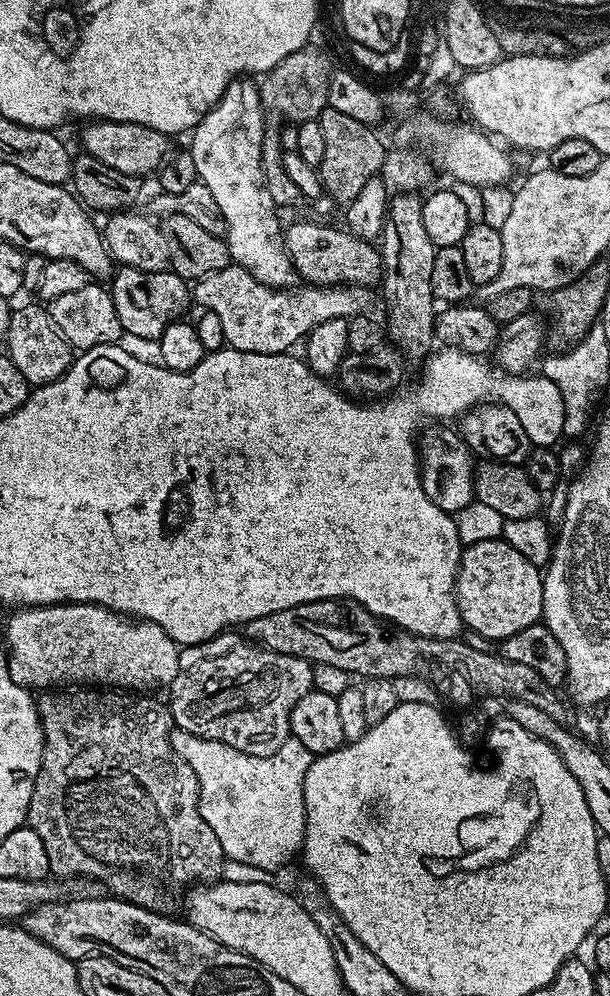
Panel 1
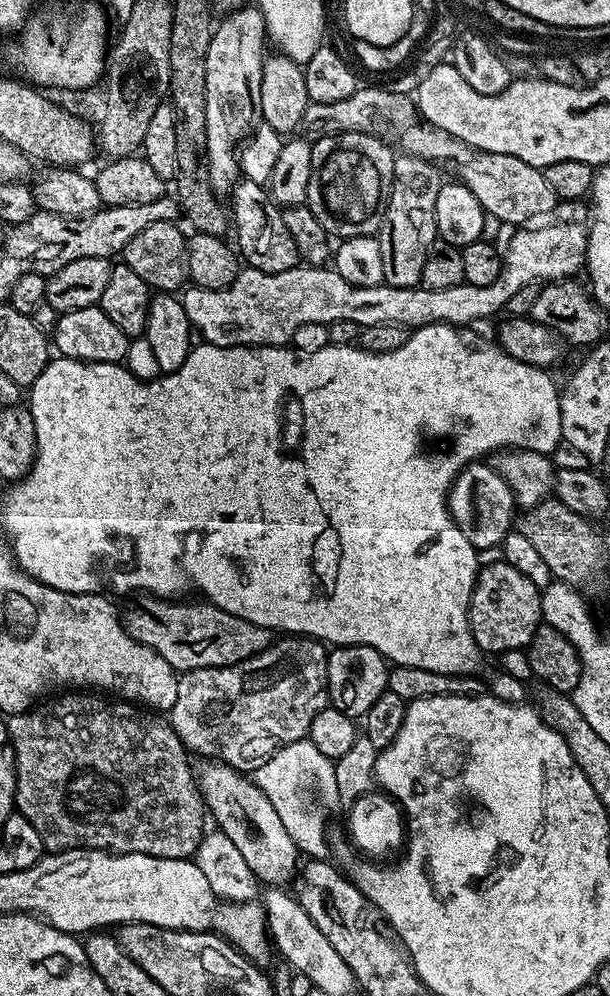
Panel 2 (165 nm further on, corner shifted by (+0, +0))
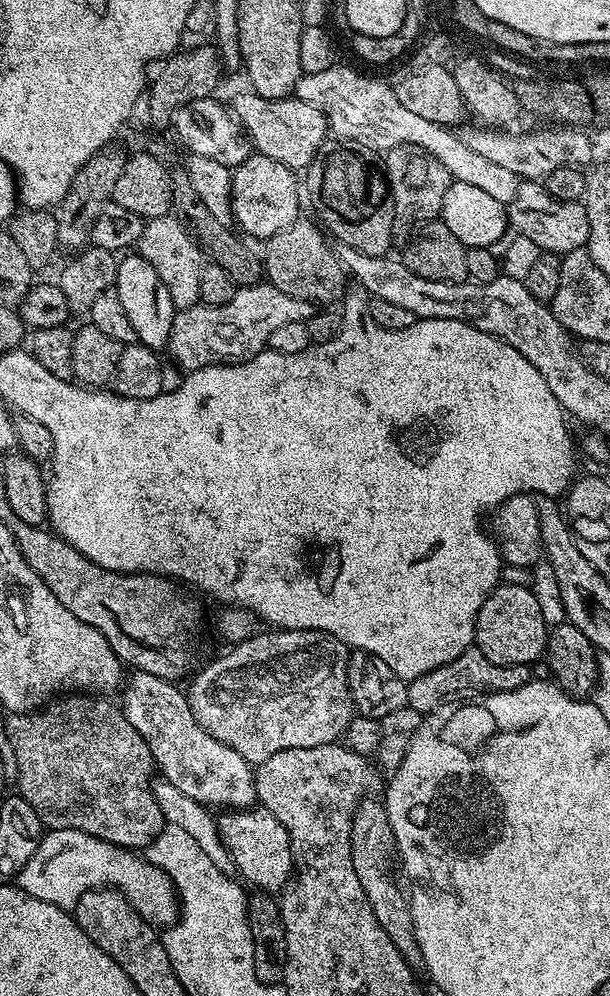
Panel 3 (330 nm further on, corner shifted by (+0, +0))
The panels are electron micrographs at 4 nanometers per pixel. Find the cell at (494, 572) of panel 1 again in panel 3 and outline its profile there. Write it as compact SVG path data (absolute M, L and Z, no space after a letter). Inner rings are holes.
M499 583L496 589L482 602L482 610L476 615L476 635L474 646L490 658L495 664L526 664L531 666L535 660L545 655L550 628L542 618L542 610L538 606L538 598L534 598L531 587Z

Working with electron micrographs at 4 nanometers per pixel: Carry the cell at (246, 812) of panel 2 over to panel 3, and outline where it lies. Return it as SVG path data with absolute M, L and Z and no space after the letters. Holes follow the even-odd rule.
M133 671L122 688L123 714L146 742L159 775L178 786L182 794L190 794L190 798L209 809L239 810L253 807L257 803L253 765L242 758L238 750L230 750L230 746L218 742L218 738L206 734L206 730L198 726L188 705L187 695L176 687L171 680Z

